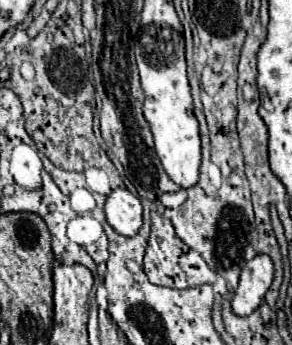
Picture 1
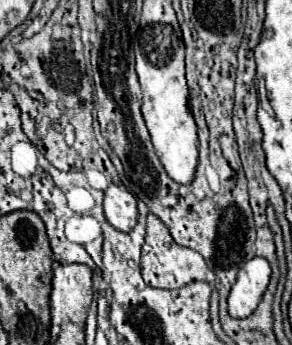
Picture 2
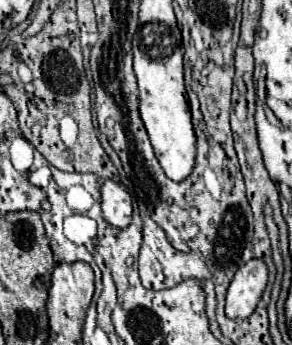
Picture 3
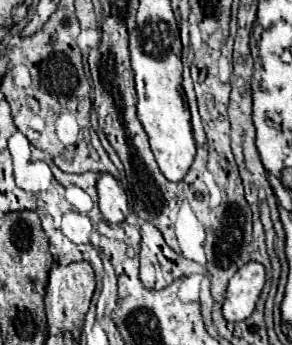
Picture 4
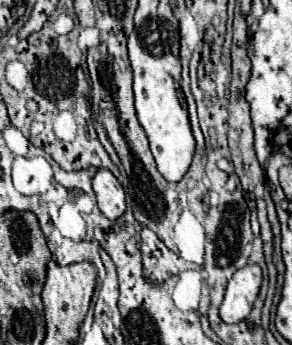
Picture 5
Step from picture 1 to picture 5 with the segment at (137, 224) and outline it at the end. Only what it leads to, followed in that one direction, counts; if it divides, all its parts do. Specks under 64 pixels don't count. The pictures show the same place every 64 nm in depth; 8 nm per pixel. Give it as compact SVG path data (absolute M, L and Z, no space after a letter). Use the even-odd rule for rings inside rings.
M100 168L94 176L94 194L98 208L108 220L118 220L126 212L126 198L122 184L106 168Z

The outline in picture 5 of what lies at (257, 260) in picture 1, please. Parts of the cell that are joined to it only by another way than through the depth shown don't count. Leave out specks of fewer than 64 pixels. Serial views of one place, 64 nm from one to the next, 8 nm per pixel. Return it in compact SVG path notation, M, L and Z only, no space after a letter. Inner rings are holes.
M246 264L236 270L228 280L224 302L220 306L220 318L226 324L236 324L248 318L262 284L262 270L258 264Z

